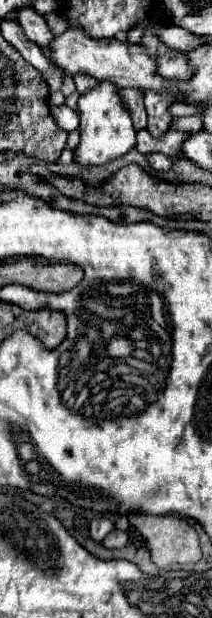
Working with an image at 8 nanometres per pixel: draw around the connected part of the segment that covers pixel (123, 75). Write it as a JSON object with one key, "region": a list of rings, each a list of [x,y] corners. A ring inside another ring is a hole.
{"region":[[[68,27],[62,35],[58,35],[52,43],[52,55],[50,55],[60,69],[64,69],[66,75],[74,73],[90,73],[98,81],[110,79],[118,87],[132,87],[132,89],[154,89],[162,91],[164,83],[168,83],[162,75],[158,75],[156,57],[148,55],[144,51],[142,43],[128,43],[118,41],[114,37],[110,39],[94,39],[84,33],[82,27]]]}

